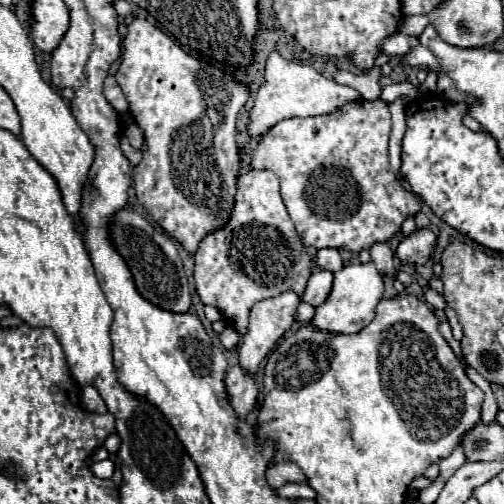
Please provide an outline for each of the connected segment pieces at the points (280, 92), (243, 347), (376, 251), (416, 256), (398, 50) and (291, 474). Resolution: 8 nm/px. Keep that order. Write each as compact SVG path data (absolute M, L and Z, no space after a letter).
M272 52L268 62L266 62L266 82L260 86L256 94L254 108L250 110L250 124L248 124L248 134L250 138L258 138L266 134L274 124L280 120L296 118L296 116L322 116L336 112L348 102L356 102L362 96L350 88L342 86L332 78L326 78L324 74L316 72L308 64L300 62L288 62L284 60L278 52Z
M292 290L288 292L282 292L278 296L272 296L272 298L266 298L262 302L256 302L250 310L250 322L248 322L248 330L246 334L242 336L242 344L238 348L238 354L240 354L240 366L242 370L250 376L250 378L256 378L256 372L258 372L258 366L260 362L268 356L268 352L274 348L274 344L278 342L278 338L292 326L294 322L294 312L296 312L296 306L300 302L300 296Z
M374 244L370 248L370 254L372 254L372 262L374 266L378 268L378 272L382 276L390 276L394 282L396 282L396 268L394 268L394 252L390 250L388 244Z
M422 228L398 244L396 256L402 262L426 264L426 260L430 258L430 254L434 250L434 244L436 244L436 234L430 228Z
M396 32L382 42L382 52L390 54L390 56L402 56L408 50L412 50L414 46L418 46L418 36L408 36L408 34Z
M278 464L278 466L270 466L266 470L266 482L272 488L280 488L282 484L286 483L306 483L306 477L302 470L296 465L288 466L288 464Z

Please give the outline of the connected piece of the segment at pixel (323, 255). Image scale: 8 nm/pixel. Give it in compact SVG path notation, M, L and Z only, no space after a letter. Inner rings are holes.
M322 248L316 252L314 256L314 264L324 268L324 270L330 270L330 272L338 272L344 264L342 264L342 258L340 258L340 252L334 250L334 248Z

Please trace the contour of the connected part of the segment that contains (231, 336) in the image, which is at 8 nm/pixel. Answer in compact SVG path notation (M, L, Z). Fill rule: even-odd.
M226 326L226 330L224 330L218 338L220 338L222 346L228 348L228 350L230 350L230 348L236 348L236 344L240 342L240 334L238 334L232 326Z

